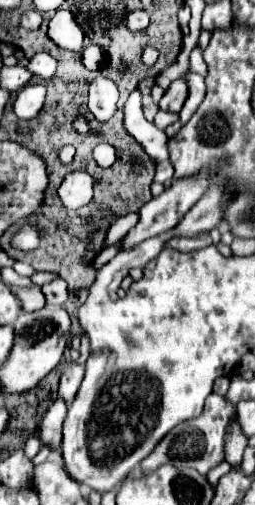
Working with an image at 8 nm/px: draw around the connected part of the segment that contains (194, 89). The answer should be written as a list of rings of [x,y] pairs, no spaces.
[[[189,70],[185,74],[185,78],[189,86],[189,94],[185,105],[183,105],[183,109],[181,109],[181,113],[179,113],[179,121],[181,121],[183,125],[185,125],[185,123],[189,121],[189,117],[197,111],[197,107],[201,105],[203,97],[205,97],[205,83],[204,80],[201,80],[201,78],[203,78],[202,76]]]

